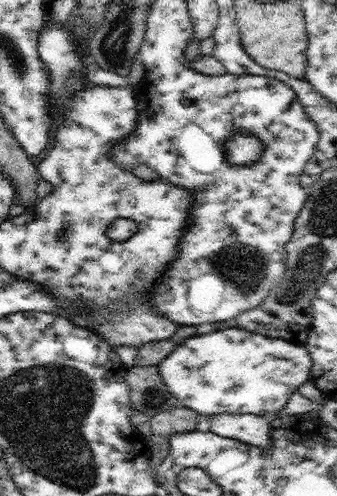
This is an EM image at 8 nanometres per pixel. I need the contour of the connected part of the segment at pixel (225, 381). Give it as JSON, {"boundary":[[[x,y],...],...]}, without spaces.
{"boundary":[[[230,327],[188,337],[158,366],[162,381],[176,398],[178,407],[189,407],[207,418],[221,413],[254,414],[263,415],[271,422],[286,407],[292,393],[309,383],[312,360],[305,345]]]}

